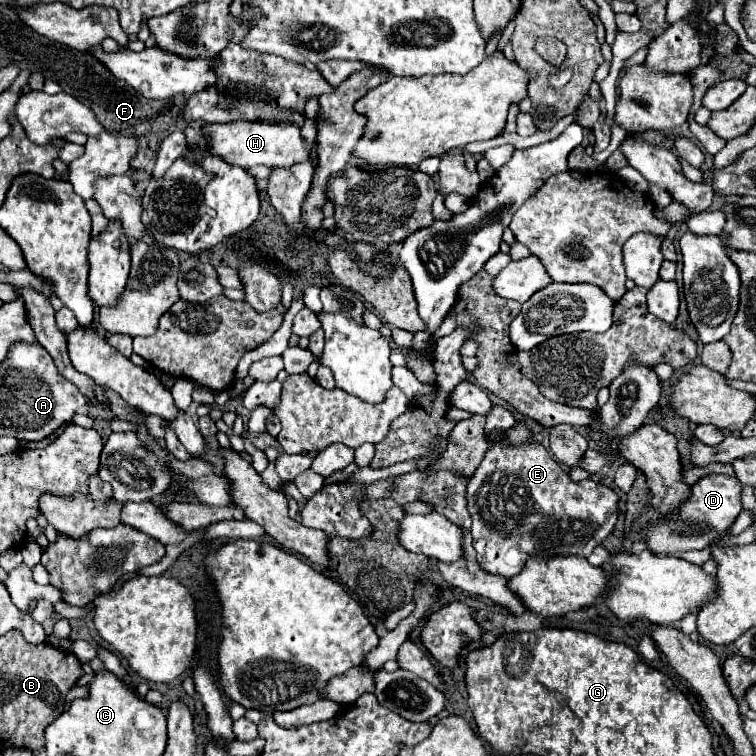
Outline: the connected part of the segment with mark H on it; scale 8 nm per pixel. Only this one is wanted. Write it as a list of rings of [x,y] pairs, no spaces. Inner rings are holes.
[[[229,122],[229,124],[193,124],[185,130],[187,144],[195,146],[203,136],[209,136],[209,152],[233,162],[237,166],[269,166],[269,168],[291,168],[299,162],[309,162],[313,158],[301,130],[289,124],[267,124],[267,122]]]

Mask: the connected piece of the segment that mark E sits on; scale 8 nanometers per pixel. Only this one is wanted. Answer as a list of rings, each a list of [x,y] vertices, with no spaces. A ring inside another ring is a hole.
[[[539,442],[519,448],[493,446],[487,450],[483,462],[467,484],[467,510],[473,518],[471,536],[477,550],[479,564],[491,572],[505,578],[517,576],[529,558],[543,556],[589,556],[597,544],[601,544],[613,530],[617,520],[617,494],[607,486],[589,480],[573,482],[561,464],[547,452]]]

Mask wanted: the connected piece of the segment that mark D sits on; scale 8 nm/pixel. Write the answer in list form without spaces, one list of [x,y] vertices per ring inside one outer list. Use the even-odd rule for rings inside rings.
[[[725,474],[703,476],[691,486],[689,498],[683,500],[681,506],[677,506],[677,510],[659,516],[655,522],[647,524],[641,530],[647,550],[651,550],[653,554],[675,554],[709,548],[711,542],[725,530],[729,530],[729,526],[737,520],[741,512],[741,488],[743,484],[735,476]],[[707,528],[715,532],[705,532]]]

